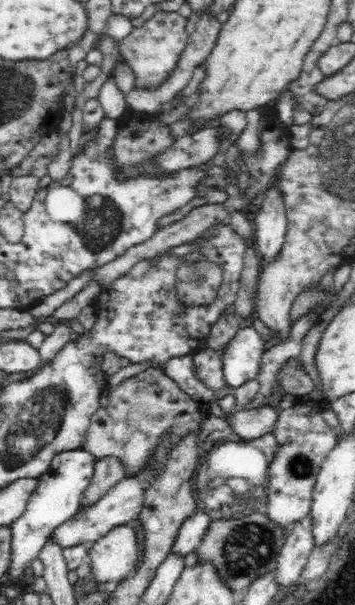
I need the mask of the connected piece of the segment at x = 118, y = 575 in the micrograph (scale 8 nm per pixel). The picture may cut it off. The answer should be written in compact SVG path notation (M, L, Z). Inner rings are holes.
M130 526L110 529L87 550L91 574L98 583L122 582L138 565L138 538Z

